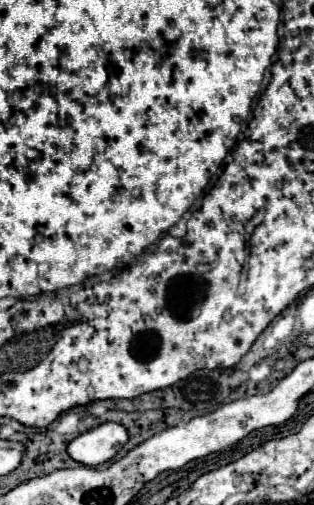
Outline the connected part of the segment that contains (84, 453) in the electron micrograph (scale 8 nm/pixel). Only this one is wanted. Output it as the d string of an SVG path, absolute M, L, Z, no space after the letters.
M102 423L68 443L68 455L88 467L110 461L128 441L128 433L118 423Z

